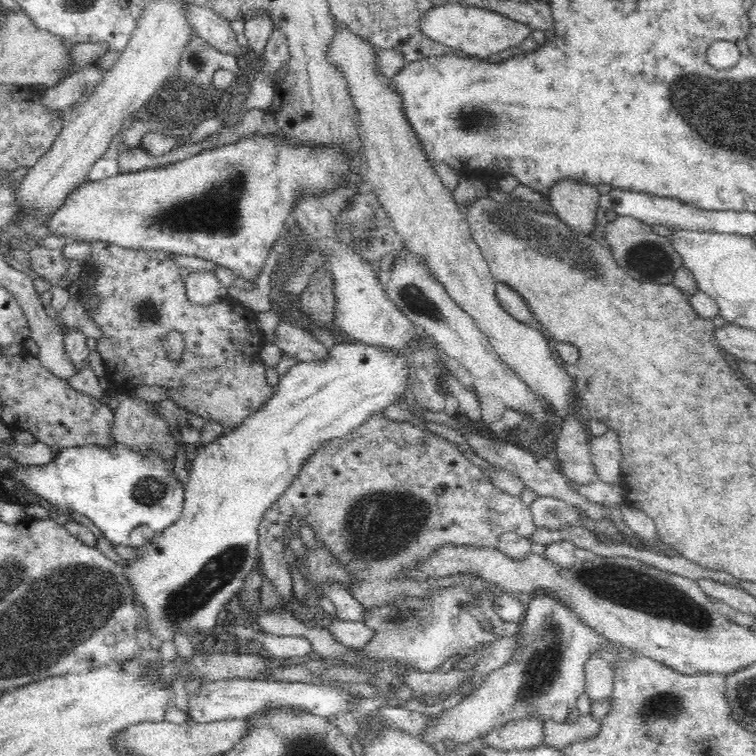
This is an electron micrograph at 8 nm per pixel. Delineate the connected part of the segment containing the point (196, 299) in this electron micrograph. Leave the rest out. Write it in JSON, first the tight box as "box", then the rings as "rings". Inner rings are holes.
{"box":[185,270,228,304],"rings":[[[202,270],[190,272],[185,279],[185,289],[192,304],[214,304],[228,297],[227,288],[220,283],[215,274]]]}

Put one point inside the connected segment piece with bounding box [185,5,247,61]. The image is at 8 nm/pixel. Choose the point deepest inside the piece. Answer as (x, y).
(213, 29)

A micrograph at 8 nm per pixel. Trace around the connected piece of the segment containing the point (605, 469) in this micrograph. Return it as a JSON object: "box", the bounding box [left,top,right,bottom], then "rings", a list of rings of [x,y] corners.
{"box":[588,430,623,485],"rings":[[[607,430],[602,436],[591,436],[588,440],[590,453],[598,474],[598,481],[621,485],[623,482],[620,439],[616,431]]]}

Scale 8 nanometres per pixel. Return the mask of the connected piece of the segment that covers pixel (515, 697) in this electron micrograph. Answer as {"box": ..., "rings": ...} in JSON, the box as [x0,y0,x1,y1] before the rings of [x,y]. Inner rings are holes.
{"box":[420,592,613,747],"rings":[[[548,592],[534,594],[517,634],[519,634],[517,640],[519,647],[513,650],[511,659],[504,666],[484,676],[483,683],[456,706],[442,710],[437,715],[430,717],[426,730],[420,736],[426,744],[434,747],[434,744],[443,743],[444,740],[450,740],[453,744],[468,744],[468,742],[485,736],[495,729],[503,728],[506,724],[530,718],[535,713],[539,715],[542,723],[550,720],[566,723],[570,712],[576,708],[580,694],[585,692],[586,671],[584,670],[586,667],[584,666],[586,666],[591,653],[600,647],[608,647],[610,651],[613,651],[613,646],[607,644],[610,640],[598,635],[590,625],[586,625],[576,615],[574,609]]]}

